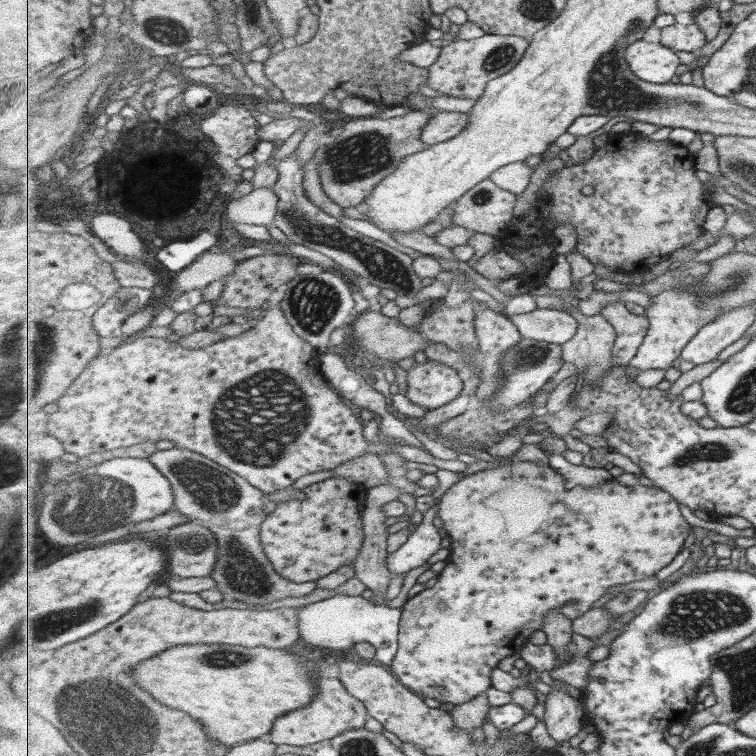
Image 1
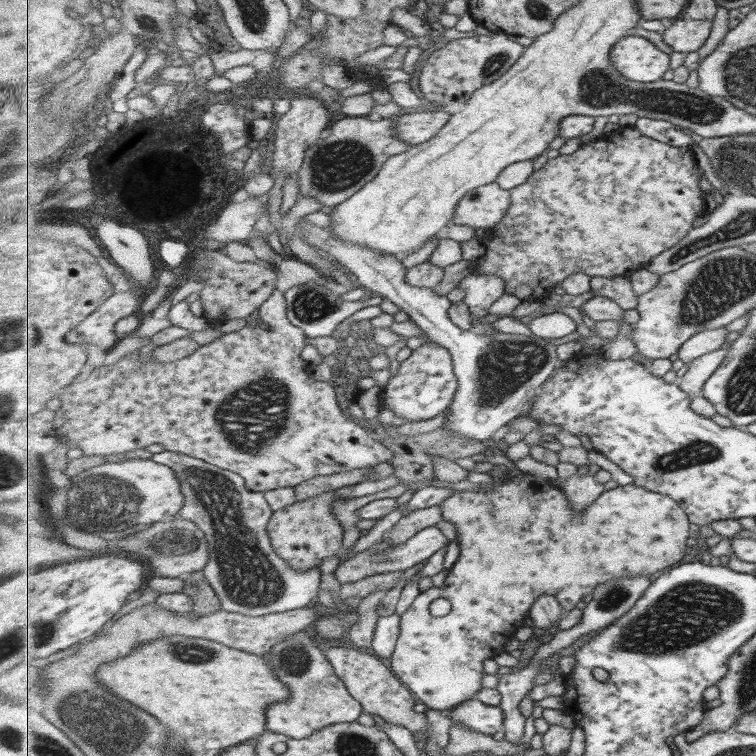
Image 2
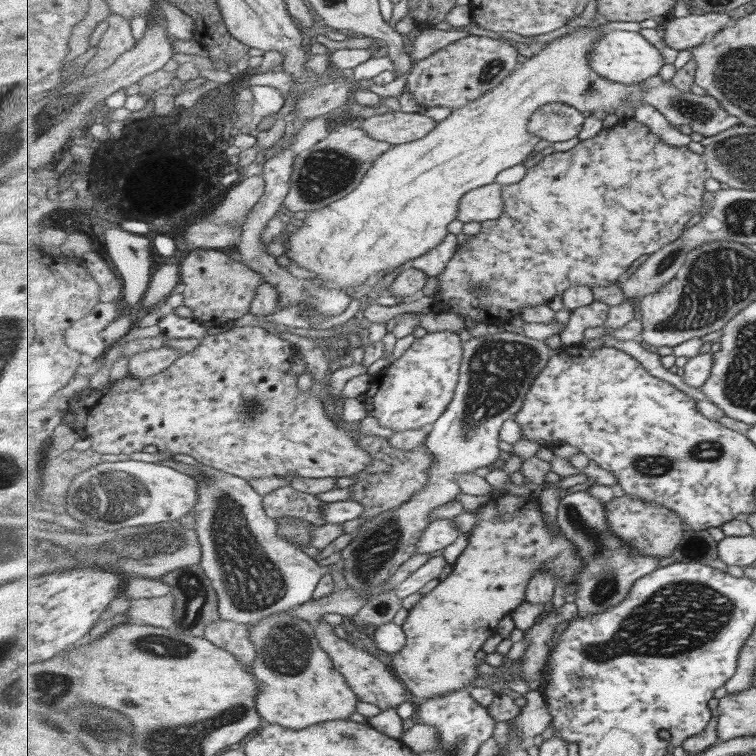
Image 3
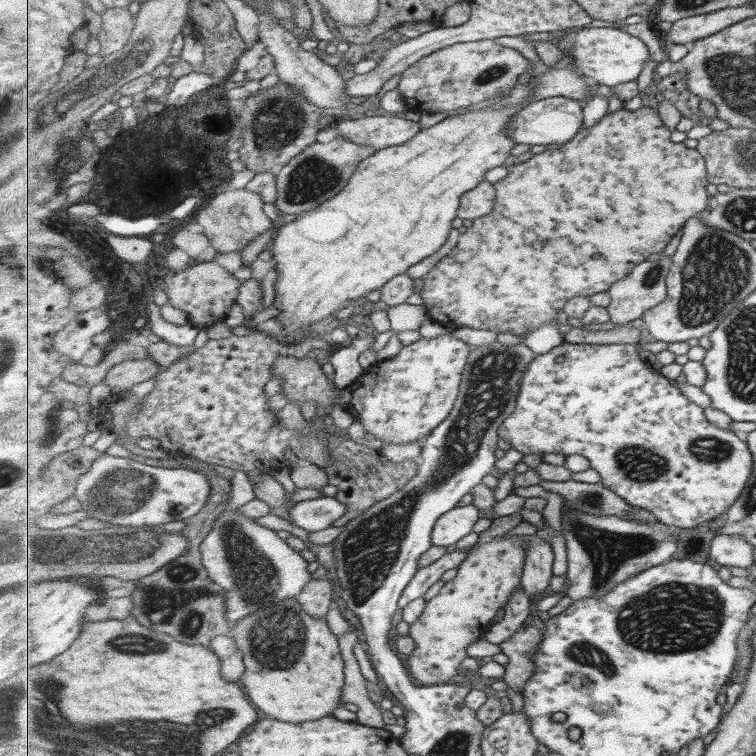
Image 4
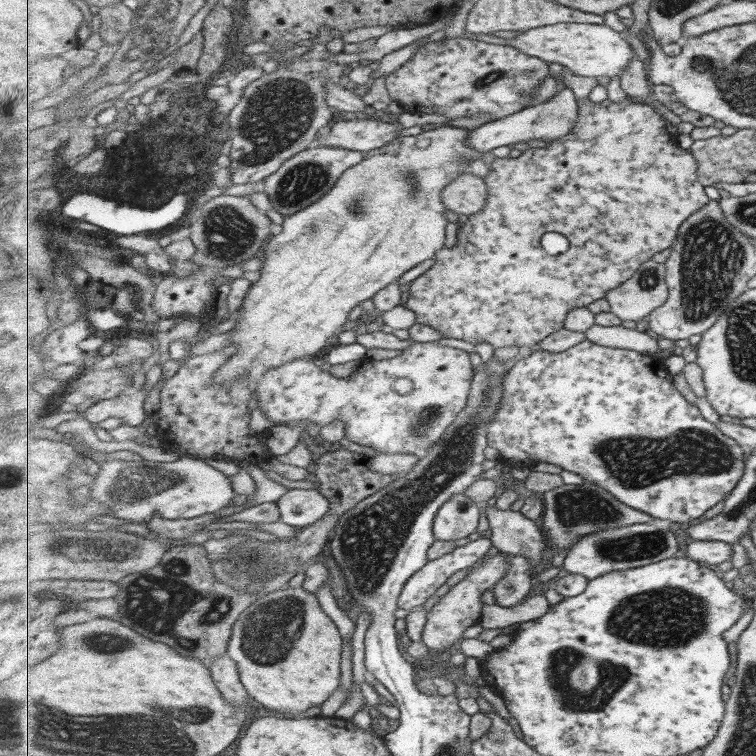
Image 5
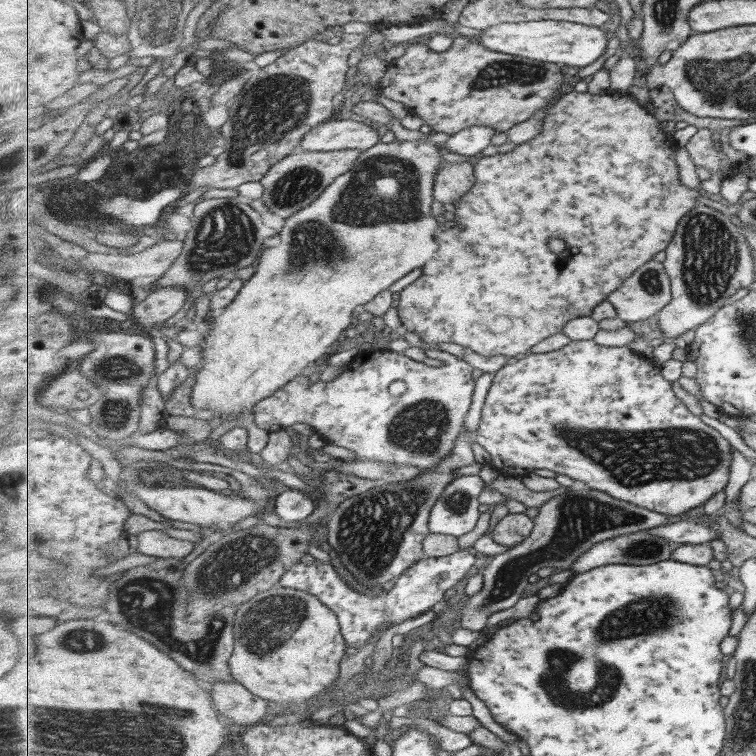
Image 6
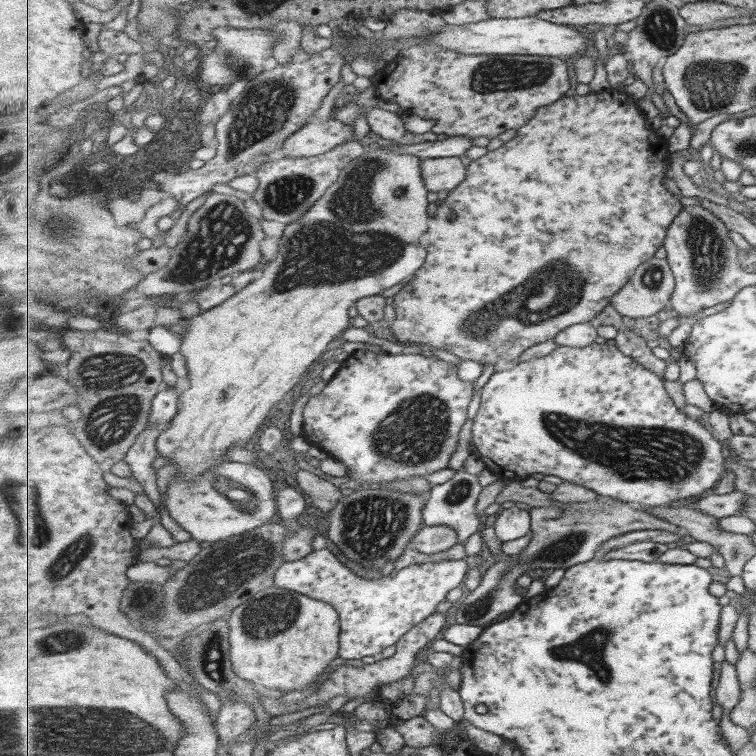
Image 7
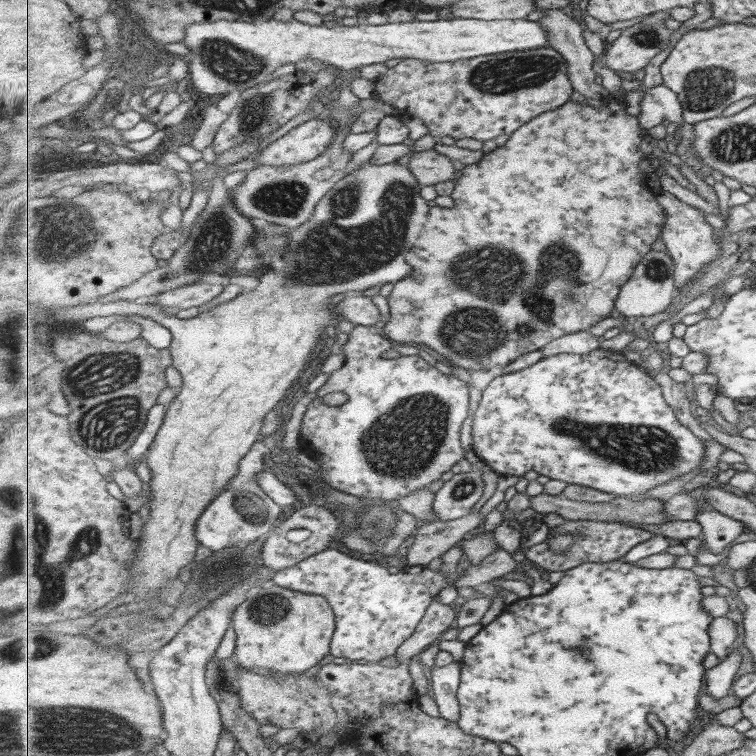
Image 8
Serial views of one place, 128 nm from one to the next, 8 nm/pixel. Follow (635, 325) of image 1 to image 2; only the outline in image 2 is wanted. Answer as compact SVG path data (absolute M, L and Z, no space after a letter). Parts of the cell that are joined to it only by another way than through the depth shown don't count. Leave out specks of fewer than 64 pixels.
M597 295L583 304L583 315L595 321L615 320L621 324L621 333L608 345L600 349L600 354L607 360L629 360L638 353L633 341L635 325L628 325L623 320L625 310L620 304L605 296Z

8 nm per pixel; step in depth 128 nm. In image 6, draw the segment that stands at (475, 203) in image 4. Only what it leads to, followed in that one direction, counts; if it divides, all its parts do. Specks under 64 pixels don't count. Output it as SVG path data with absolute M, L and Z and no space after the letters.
M443 163L435 177L435 199L441 203L456 204L475 184L474 165Z

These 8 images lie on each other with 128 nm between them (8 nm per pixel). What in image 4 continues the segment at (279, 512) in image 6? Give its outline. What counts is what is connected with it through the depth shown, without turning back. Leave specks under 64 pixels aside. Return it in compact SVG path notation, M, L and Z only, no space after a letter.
M329 496L301 501L294 504L289 512L292 522L308 532L325 530L347 512L347 507L339 499Z

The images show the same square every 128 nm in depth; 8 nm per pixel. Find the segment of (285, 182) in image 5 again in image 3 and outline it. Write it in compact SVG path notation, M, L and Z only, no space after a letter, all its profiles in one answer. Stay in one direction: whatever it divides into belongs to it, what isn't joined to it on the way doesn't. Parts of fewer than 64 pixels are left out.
M357 123L342 124L330 131L326 140L299 153L293 165L293 174L284 210L287 213L318 211L351 194L361 184L376 158L394 145L371 138Z

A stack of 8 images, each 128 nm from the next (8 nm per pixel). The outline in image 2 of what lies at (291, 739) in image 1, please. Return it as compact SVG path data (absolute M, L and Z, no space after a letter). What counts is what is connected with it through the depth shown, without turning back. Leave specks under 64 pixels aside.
M303 629L278 642L265 654L276 677L290 688L290 697L286 701L276 702L268 708L267 730L294 739L304 739L332 724L353 722L365 711L339 678L327 654L319 650L319 642L321 640L311 629Z

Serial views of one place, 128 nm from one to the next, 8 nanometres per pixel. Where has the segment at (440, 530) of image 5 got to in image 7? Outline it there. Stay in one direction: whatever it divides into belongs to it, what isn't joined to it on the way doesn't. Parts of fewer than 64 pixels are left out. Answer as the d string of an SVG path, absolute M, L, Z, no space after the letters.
M464 470L455 474L448 481L433 486L429 492L427 504L422 510L425 526L451 525L458 530L459 542L465 544L469 536L477 533L477 525L483 522L484 516L478 512L478 502L483 492L484 488L479 484L477 475L469 474Z

